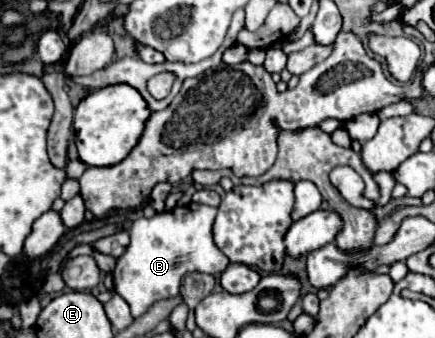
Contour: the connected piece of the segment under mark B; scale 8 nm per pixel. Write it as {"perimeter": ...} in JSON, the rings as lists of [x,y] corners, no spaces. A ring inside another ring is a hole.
{"perimeter":[[[189,202],[173,210],[155,214],[153,218],[139,218],[131,224],[131,244],[117,260],[113,270],[115,292],[125,298],[133,318],[147,312],[151,304],[179,294],[181,278],[191,272],[207,272],[219,276],[227,266],[227,256],[213,242],[213,222],[217,208]]]}

